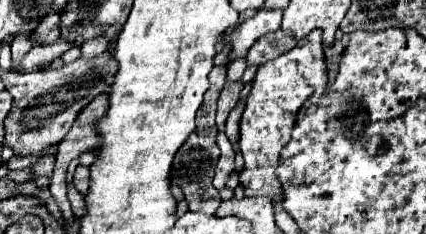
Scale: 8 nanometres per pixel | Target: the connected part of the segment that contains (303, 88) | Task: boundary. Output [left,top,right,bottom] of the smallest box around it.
[239,31,327,203]

